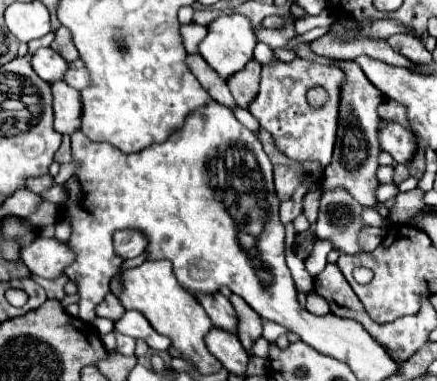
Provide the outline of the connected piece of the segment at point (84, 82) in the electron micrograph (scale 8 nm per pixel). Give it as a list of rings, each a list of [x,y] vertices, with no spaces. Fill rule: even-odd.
[[[69,68],[65,74],[65,82],[75,90],[85,90],[89,86],[89,72],[87,68]]]

